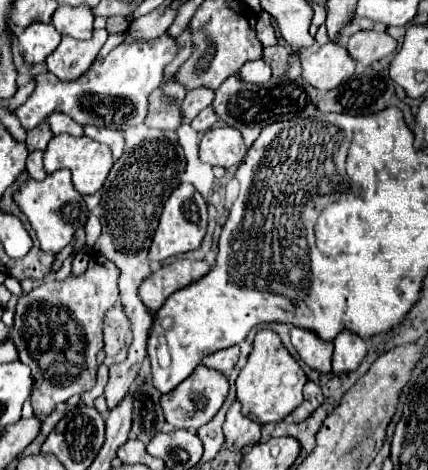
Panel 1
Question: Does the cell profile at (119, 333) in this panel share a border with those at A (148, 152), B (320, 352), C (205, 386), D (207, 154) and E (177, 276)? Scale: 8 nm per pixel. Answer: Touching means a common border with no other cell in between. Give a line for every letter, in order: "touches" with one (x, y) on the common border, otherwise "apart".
A: touches (127, 319)
B: apart
C: apart
D: apart
E: apart

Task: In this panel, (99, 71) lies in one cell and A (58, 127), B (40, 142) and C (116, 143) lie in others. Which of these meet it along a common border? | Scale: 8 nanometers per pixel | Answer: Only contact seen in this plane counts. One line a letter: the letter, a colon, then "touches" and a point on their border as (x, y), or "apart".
A: touches (65, 115)
B: touches (36, 127)
C: touches (103, 127)

